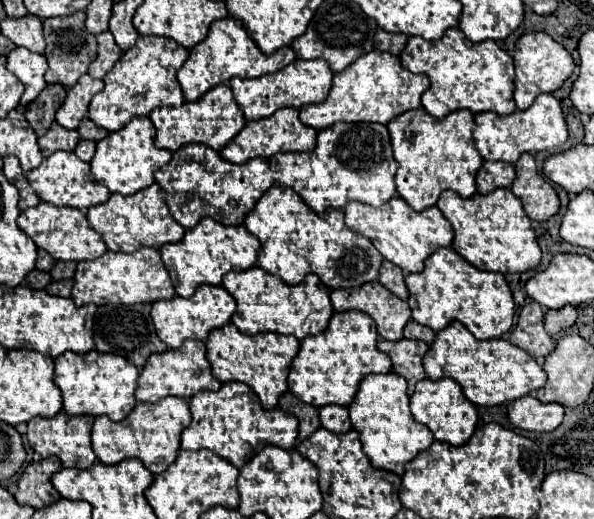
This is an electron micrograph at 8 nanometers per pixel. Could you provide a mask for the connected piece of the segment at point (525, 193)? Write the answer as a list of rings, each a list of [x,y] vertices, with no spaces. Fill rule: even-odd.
[[[524,153],[514,167],[516,179],[512,183],[512,193],[522,201],[528,217],[538,223],[544,223],[554,217],[560,209],[560,199],[550,187],[550,183],[546,183],[538,173],[534,157]]]

